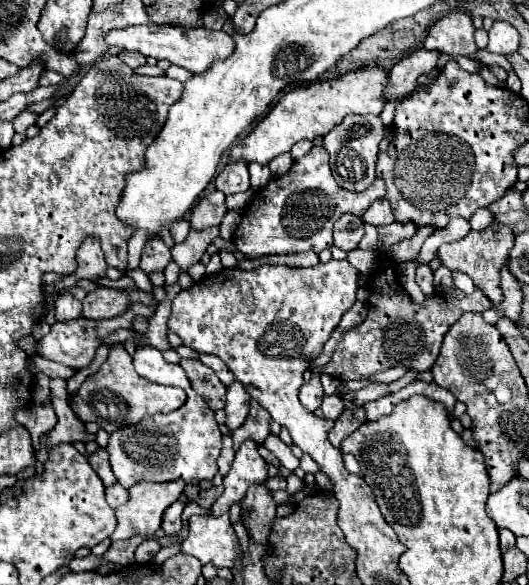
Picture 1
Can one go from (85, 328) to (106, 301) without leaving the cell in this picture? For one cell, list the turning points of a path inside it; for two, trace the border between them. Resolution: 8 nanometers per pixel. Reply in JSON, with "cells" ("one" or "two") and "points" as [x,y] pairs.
{"cells":"two","points":[[81,316],[85,317],[86,319],[93,320],[109,319],[112,317],[117,317],[118,315],[123,315],[131,307],[131,304]]}

